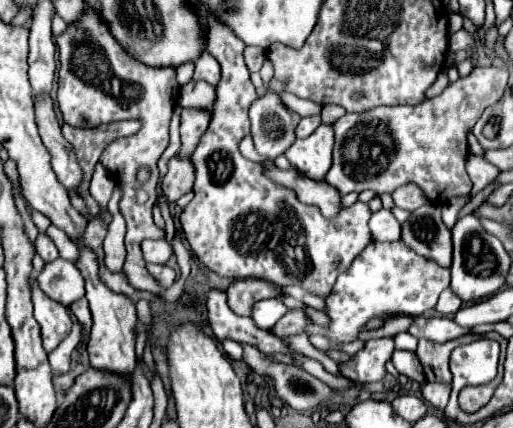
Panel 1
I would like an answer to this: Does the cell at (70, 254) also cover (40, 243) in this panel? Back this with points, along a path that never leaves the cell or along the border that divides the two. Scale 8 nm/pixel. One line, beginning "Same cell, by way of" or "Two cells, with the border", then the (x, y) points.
Two cells, with the border (46, 233), (47, 236), (50, 236), (53, 239), (53, 242), (55, 243), (57, 250), (59, 251), (60, 257)

